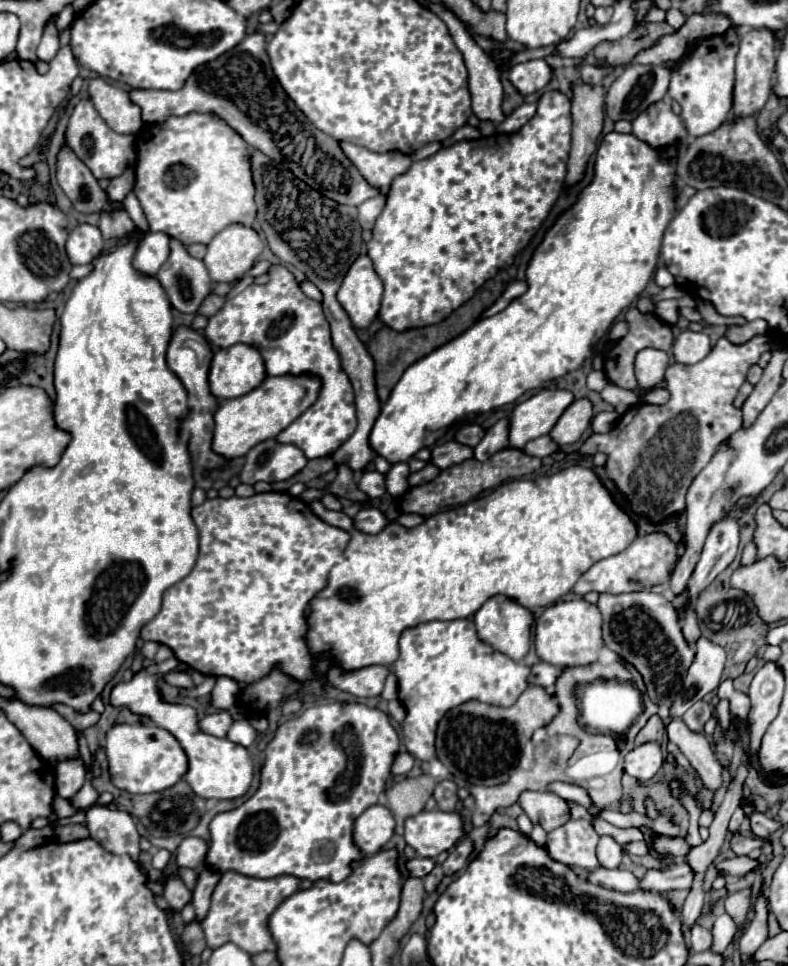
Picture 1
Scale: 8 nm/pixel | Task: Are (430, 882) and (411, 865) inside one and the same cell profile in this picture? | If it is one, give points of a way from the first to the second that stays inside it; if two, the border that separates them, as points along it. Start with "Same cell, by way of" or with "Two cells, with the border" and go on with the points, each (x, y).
Two cells, with the border (423, 879), (433, 870), (435, 862)

